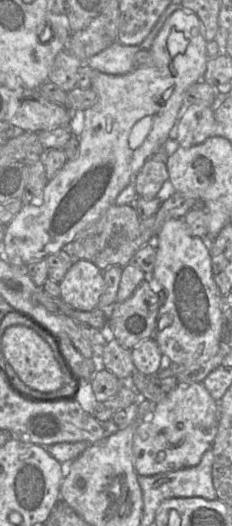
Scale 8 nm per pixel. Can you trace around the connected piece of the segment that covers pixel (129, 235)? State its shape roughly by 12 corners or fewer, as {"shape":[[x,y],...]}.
{"shape":[[181,192],[141,220],[111,205],[63,250],[102,271],[125,267],[170,219],[204,203]]}

